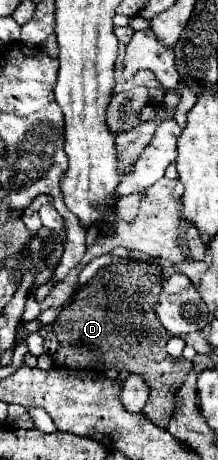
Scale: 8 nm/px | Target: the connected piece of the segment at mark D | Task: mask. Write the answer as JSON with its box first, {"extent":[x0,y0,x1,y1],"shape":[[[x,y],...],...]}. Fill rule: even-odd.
{"extent":[52,260,192,428],"shape":[[[130,260],[128,264],[98,270],[96,278],[86,282],[56,316],[52,326],[60,346],[52,360],[58,368],[92,368],[98,372],[118,368],[138,374],[150,386],[150,398],[142,410],[144,416],[166,428],[176,406],[176,392],[192,370],[192,364],[184,358],[172,358],[166,352],[170,334],[162,330],[156,316],[160,288],[160,266],[150,262]]]}

